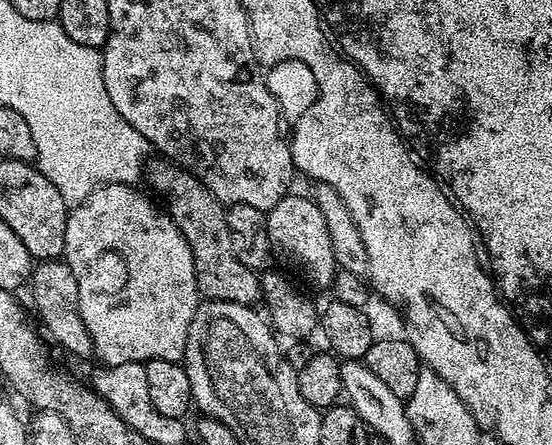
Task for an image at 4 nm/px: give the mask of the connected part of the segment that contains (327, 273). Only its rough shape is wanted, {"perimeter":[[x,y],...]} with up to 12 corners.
{"perimeter":[[314,197],[266,211],[271,249],[311,286],[330,287],[333,240]]}

